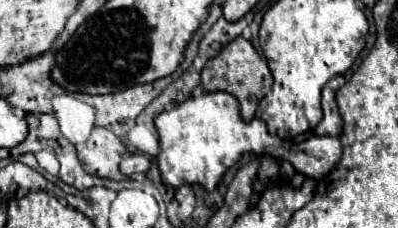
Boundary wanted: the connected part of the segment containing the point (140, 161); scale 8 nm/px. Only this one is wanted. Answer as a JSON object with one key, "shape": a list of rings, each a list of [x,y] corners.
{"shape":[[[125,153],[119,169],[121,169],[121,173],[127,175],[127,177],[133,175],[133,173],[147,173],[147,169],[149,169],[149,159],[147,159],[145,155],[141,155],[141,153]]]}

